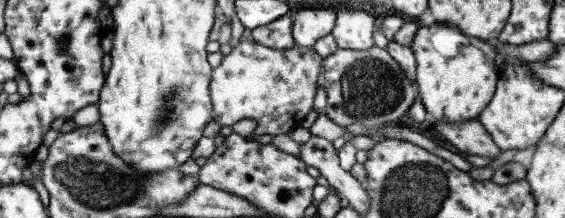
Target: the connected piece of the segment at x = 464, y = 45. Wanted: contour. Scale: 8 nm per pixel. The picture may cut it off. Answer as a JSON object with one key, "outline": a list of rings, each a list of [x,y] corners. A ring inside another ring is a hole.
{"outline":[[[438,22],[426,26],[419,25],[408,47],[415,60],[414,83],[429,119],[438,120],[438,122],[462,122],[477,119],[495,90],[499,69],[494,66],[494,57],[497,55],[494,47],[476,37],[464,37],[452,24],[446,25]]]}

